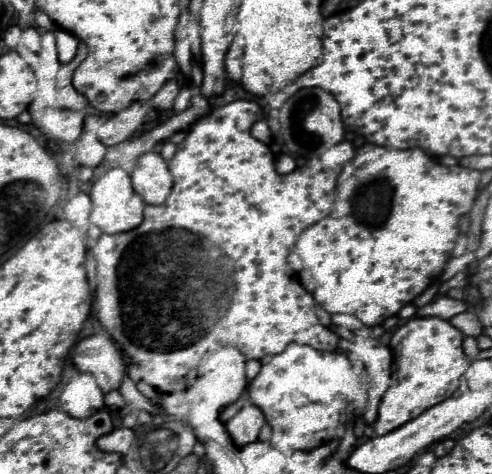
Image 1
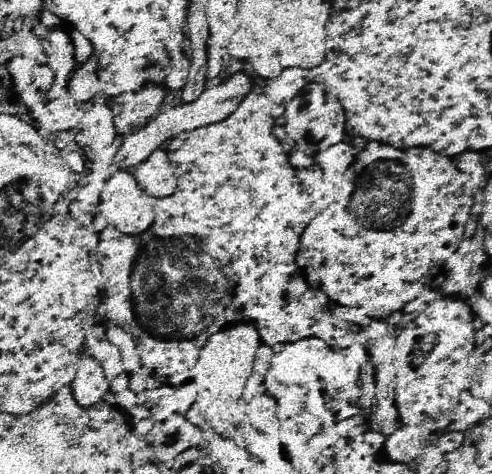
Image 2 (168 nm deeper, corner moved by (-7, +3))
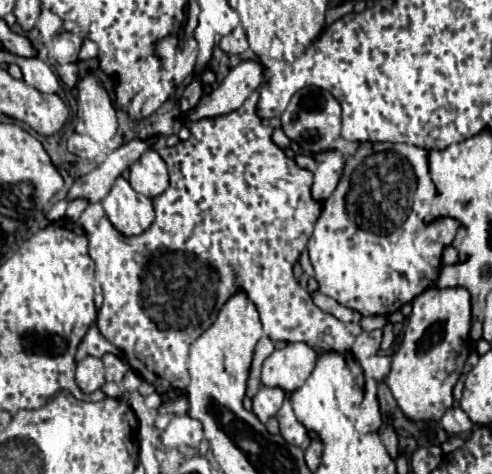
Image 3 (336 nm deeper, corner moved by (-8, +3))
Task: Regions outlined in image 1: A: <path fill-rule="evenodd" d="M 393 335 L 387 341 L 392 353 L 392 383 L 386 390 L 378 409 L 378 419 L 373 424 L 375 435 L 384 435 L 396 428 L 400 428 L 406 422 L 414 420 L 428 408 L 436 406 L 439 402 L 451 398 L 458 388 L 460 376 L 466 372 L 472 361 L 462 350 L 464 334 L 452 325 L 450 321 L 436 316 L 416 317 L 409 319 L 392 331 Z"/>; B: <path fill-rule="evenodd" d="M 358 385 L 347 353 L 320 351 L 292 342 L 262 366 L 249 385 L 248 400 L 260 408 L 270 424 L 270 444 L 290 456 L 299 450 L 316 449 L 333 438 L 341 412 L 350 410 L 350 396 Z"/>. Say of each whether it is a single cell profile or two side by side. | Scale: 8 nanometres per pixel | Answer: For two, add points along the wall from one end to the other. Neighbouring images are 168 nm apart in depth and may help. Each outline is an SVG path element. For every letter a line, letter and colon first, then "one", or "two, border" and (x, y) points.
A: one
B: one

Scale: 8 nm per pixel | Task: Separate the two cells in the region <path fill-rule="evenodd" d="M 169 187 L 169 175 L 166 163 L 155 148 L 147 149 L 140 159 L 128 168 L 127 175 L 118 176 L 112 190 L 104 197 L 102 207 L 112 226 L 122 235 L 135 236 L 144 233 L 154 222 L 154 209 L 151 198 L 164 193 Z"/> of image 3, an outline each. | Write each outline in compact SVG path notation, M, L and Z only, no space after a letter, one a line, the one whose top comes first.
M155 148L142 153L140 159L128 168L126 178L136 193L149 198L164 193L169 187L167 165Z
M126 175L117 177L112 190L101 202L112 226L126 237L144 233L154 222L151 198L136 193Z

